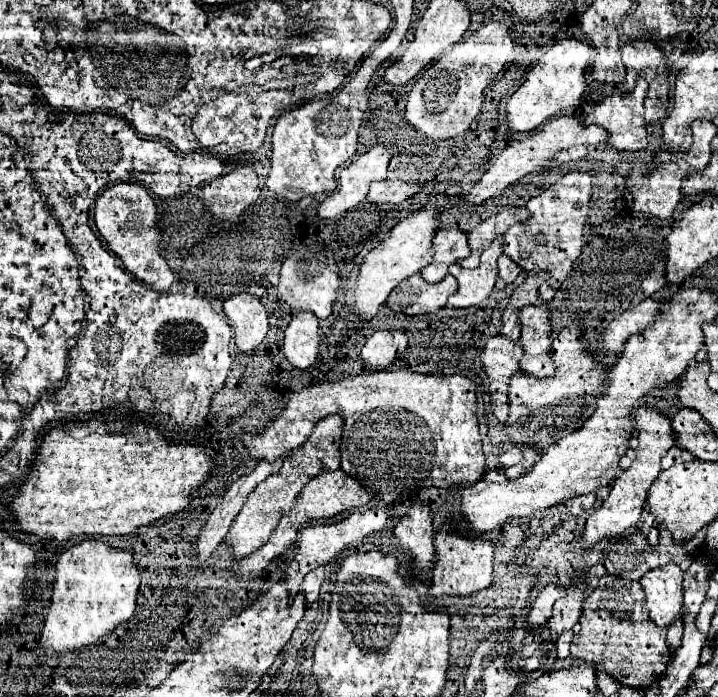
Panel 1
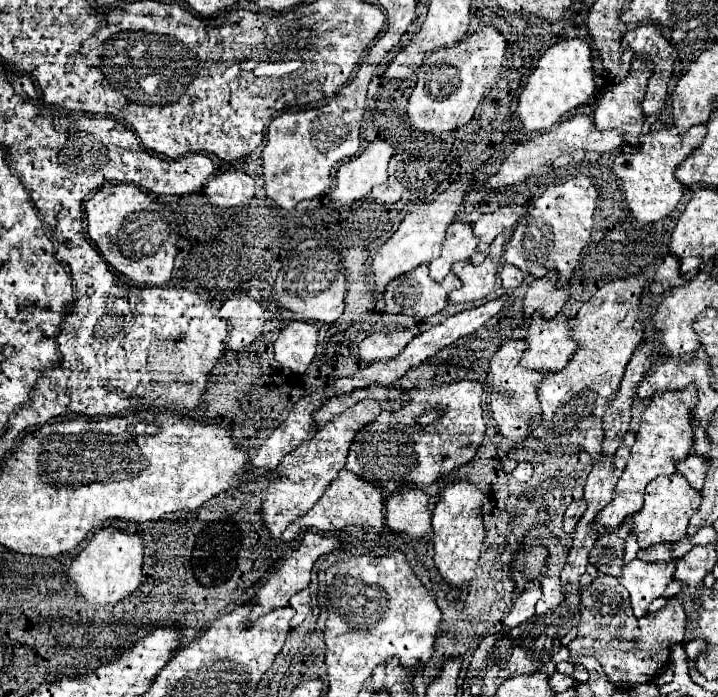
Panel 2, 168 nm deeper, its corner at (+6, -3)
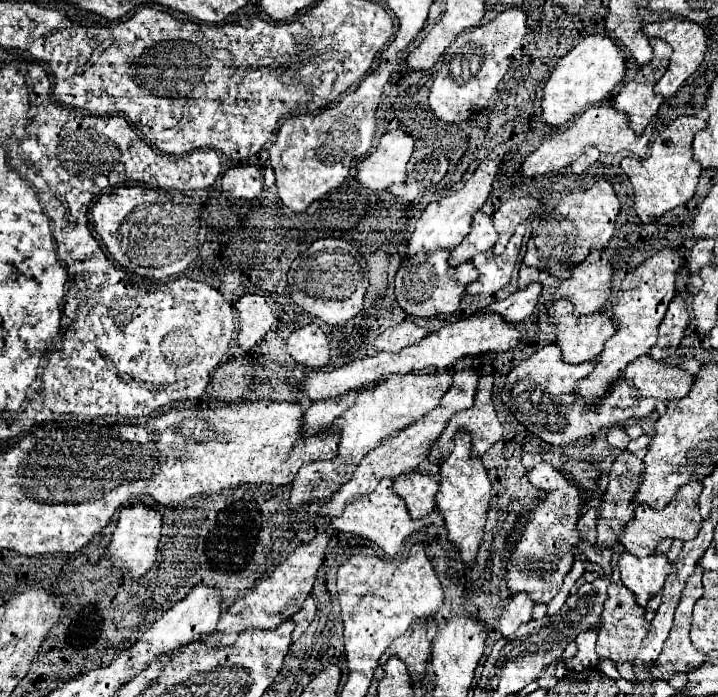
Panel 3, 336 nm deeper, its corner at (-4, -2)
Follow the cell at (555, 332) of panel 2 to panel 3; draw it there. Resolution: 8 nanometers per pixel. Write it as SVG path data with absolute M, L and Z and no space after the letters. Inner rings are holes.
M569 299L555 301L557 347L563 351L567 363L583 363L595 359L605 341L615 335L615 321L609 313L575 315Z

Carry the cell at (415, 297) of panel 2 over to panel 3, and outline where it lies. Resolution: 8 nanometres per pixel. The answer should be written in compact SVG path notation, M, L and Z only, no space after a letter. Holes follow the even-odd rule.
M433 251L431 255L413 255L411 259L403 259L403 263L399 265L399 271L395 273L395 299L401 307L405 307L407 303L407 309L403 309L405 313L417 315L417 317L433 317L439 313L455 313L459 309L463 291L467 283L477 279L477 271L473 263L463 263L461 271L451 269L447 259L449 259L449 251ZM405 265L413 271L411 275L409 275L409 269L401 269Z

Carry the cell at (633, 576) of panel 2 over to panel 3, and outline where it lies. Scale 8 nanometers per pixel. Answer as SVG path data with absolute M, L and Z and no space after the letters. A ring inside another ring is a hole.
M623 553L617 569L621 573L621 583L635 593L635 599L639 601L641 607L647 605L651 599L649 593L659 593L665 577L671 571L671 563L667 561L665 555L647 555L647 557L635 557L629 553Z

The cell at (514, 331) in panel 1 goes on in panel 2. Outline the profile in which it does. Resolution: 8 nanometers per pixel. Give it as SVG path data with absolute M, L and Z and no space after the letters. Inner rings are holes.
M539 278L529 284L529 290L523 298L523 312L525 316L531 316L539 310L543 318L553 318L567 298L567 288L555 288L555 282L549 278Z

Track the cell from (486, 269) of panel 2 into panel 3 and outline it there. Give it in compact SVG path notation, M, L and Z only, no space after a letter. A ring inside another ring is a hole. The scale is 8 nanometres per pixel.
M523 227L519 229L519 235L515 233L507 251L503 255L495 255L493 251L485 251L485 253L477 253L473 257L473 265L479 271L477 281L467 285L467 293L471 295L479 295L479 293L497 293L499 289L503 289L509 281L511 281L511 273L519 255L519 247L521 247L521 235Z

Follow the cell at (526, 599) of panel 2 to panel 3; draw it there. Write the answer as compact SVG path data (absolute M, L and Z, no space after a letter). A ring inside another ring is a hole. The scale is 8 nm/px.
M525 593L513 595L513 599L503 609L501 619L499 619L499 629L501 629L503 637L513 635L519 629L519 625L531 621L531 611L533 611L533 601L529 599L529 595L525 595Z

